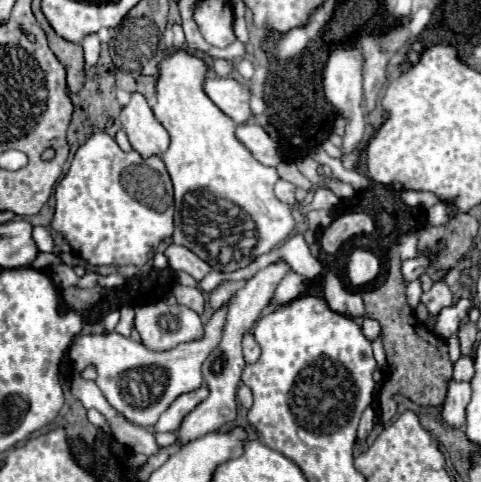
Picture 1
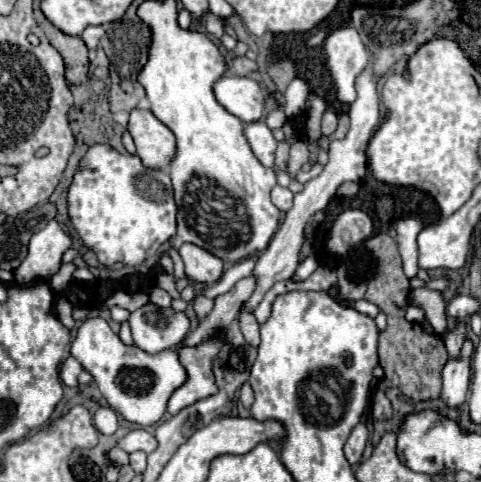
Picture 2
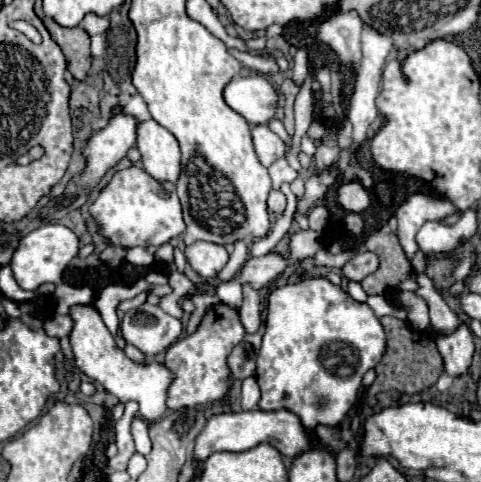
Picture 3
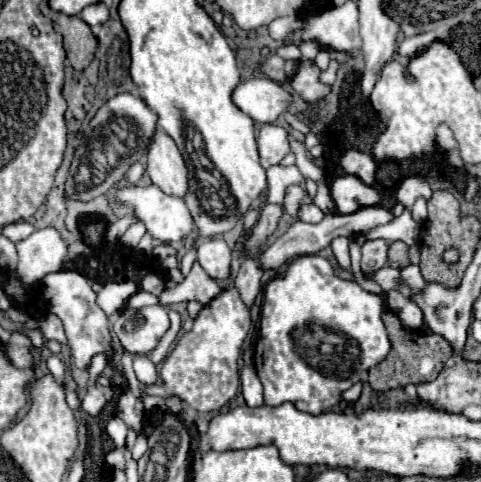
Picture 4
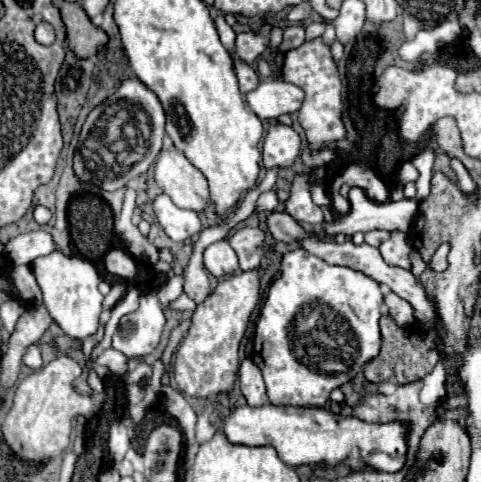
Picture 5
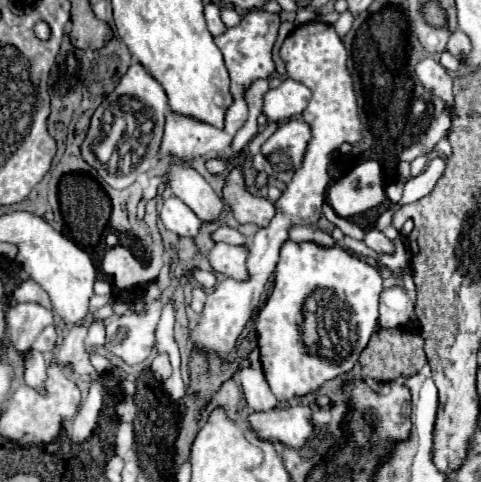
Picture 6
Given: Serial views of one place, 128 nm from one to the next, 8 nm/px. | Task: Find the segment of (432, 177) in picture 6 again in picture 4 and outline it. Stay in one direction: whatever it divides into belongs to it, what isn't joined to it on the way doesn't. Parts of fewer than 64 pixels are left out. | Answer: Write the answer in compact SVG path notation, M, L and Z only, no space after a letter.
M362 206L358 208L356 212L352 214L328 214L322 222L318 224L308 224L308 222L294 222L284 236L280 236L276 242L272 242L264 252L262 252L262 258L260 258L260 264L264 268L280 268L284 266L286 262L290 262L292 258L296 256L302 256L302 254L318 254L322 248L326 248L336 236L352 236L352 234L370 234L374 228L378 226L384 226L388 222L392 222L396 216L392 210L386 210L382 206Z

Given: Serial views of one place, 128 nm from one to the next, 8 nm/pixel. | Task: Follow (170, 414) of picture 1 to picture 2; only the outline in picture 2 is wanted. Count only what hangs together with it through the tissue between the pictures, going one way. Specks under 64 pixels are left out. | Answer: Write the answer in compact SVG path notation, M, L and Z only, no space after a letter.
M216 332L198 346L182 346L178 350L180 364L186 368L188 380L180 388L176 388L176 392L172 392L168 400L170 414L176 414L186 406L216 394L212 364L222 346L224 346L224 334Z

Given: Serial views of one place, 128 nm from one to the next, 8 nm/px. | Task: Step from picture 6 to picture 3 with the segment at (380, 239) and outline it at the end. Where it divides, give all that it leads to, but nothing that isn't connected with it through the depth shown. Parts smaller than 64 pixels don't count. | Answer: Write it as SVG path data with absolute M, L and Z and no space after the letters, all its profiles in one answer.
M414 274L414 280L416 280L416 284L418 284L416 296L420 296L420 298L428 304L432 326L434 326L438 332L444 332L444 334L456 330L458 324L460 324L460 318L448 308L446 300L444 300L442 294L436 290L434 282L432 282L426 274Z

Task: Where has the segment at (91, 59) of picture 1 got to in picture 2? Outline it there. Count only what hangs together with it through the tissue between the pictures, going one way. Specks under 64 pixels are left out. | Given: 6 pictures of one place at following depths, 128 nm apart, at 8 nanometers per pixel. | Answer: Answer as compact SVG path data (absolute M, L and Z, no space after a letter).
M88 26L84 32L82 32L82 40L86 42L86 46L90 50L94 50L100 42L100 38L104 36L104 28L102 26Z

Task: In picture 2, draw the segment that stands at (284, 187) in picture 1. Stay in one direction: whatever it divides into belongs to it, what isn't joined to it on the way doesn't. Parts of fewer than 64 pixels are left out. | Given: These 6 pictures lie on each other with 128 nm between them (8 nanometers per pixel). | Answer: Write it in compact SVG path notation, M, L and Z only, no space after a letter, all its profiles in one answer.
M274 186L272 188L272 202L274 202L274 206L278 208L278 210L282 210L282 212L288 212L290 208L292 208L292 192L288 190L288 188L282 188L282 186Z

